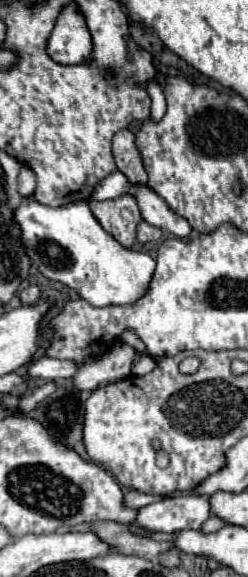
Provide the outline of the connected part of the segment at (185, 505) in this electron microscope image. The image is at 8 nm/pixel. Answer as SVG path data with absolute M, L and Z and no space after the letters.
M178 494L144 506L138 512L136 522L146 532L170 534L180 530L198 530L210 516L208 498Z

